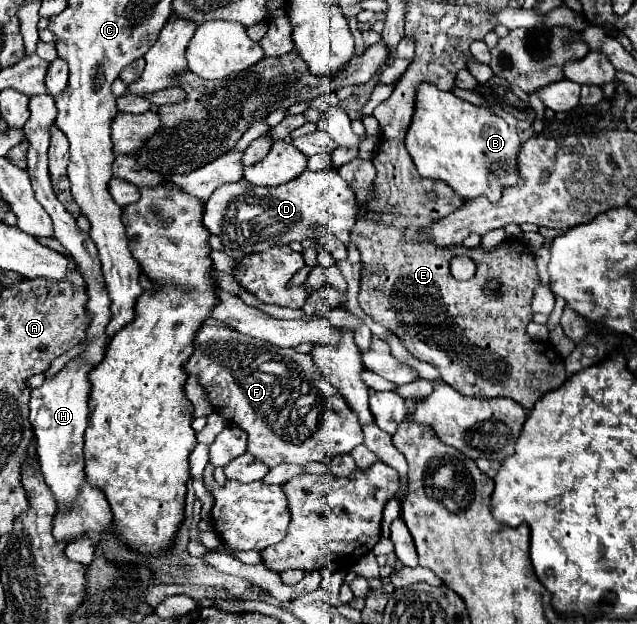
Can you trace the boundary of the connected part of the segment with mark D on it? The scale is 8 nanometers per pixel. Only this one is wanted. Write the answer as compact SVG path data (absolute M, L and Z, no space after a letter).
M305 169L291 183L279 187L251 187L245 179L221 185L205 203L203 225L221 239L225 249L247 255L267 251L273 245L289 245L291 241L321 239L329 233L347 245L355 223L355 207L355 193L339 177L337 169Z

